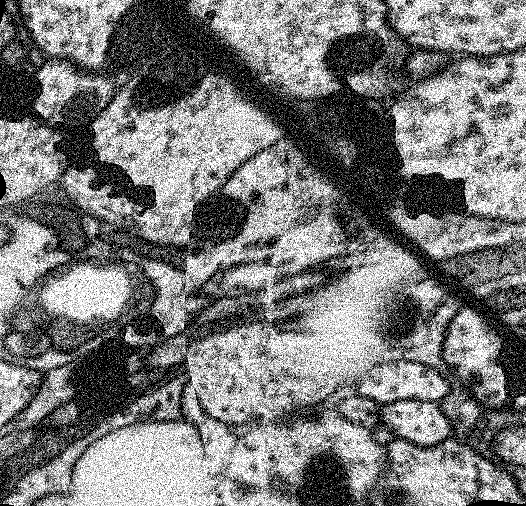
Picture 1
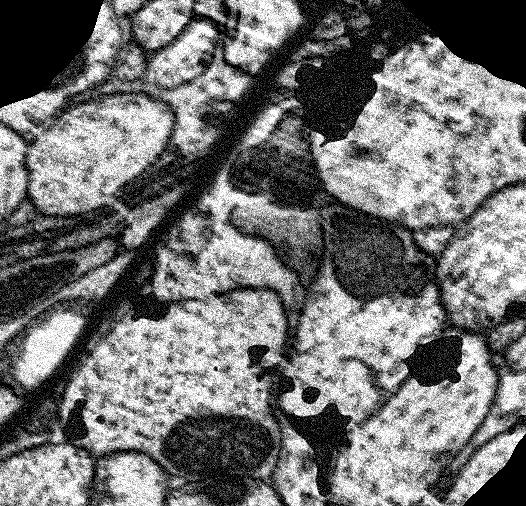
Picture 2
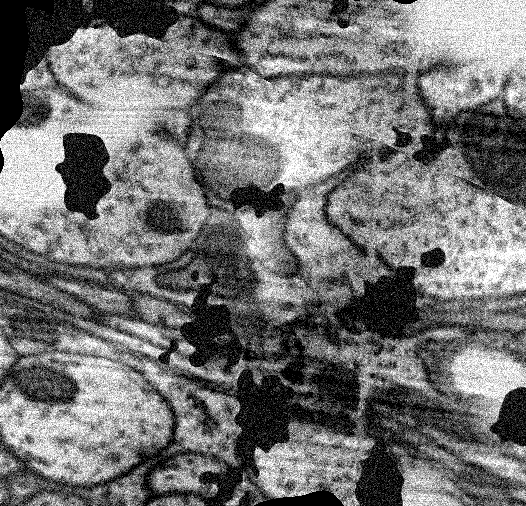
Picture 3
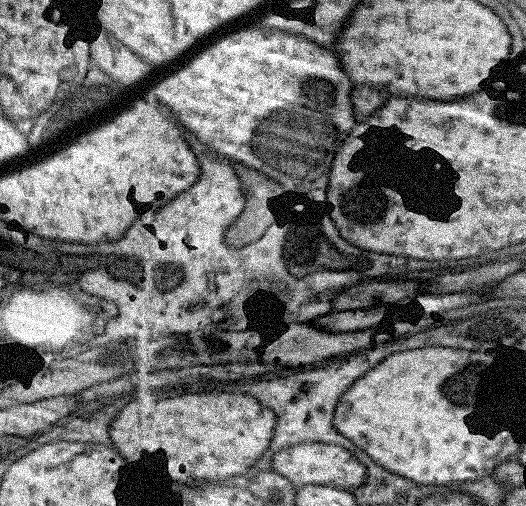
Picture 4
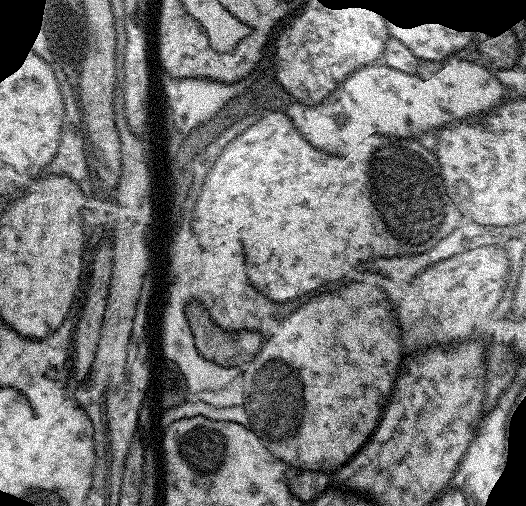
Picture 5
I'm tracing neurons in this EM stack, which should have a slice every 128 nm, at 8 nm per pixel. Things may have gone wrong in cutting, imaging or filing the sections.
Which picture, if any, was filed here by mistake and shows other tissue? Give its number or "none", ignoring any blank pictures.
none

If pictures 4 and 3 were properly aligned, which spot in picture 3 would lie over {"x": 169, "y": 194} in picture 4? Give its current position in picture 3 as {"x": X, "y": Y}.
{"x": 350, "y": 236}

